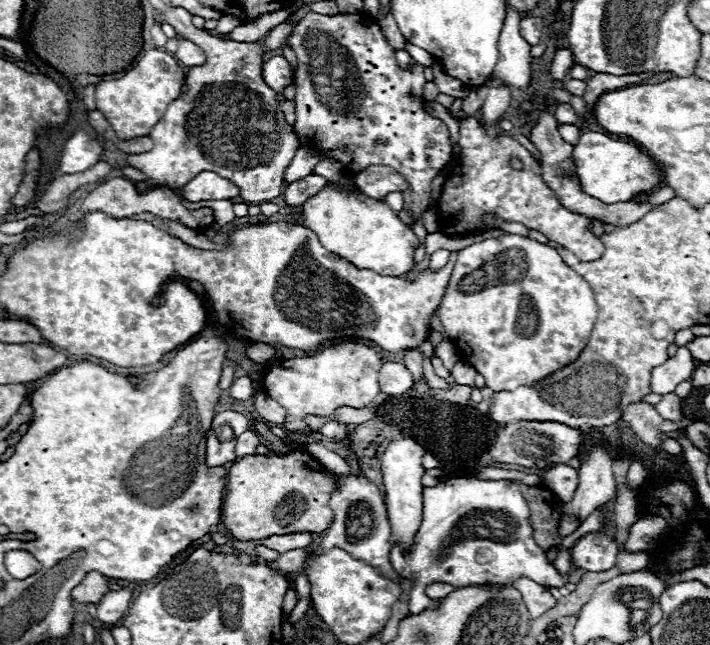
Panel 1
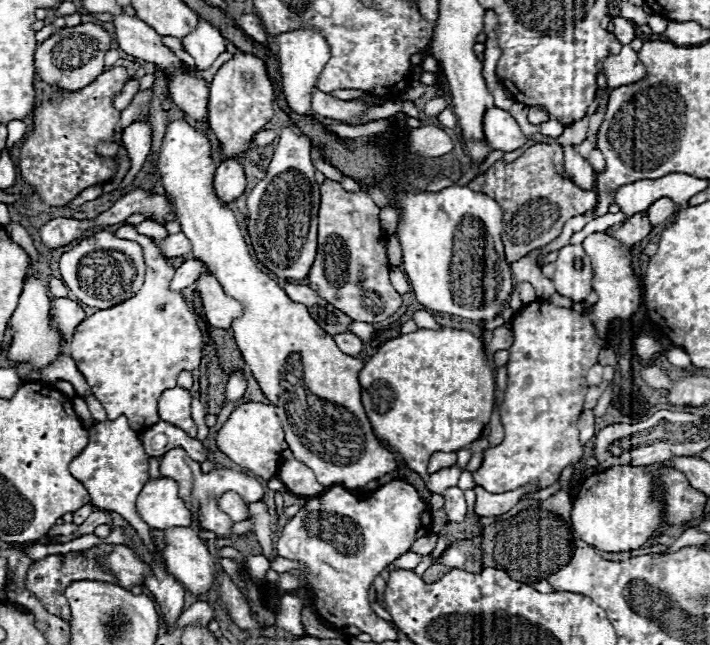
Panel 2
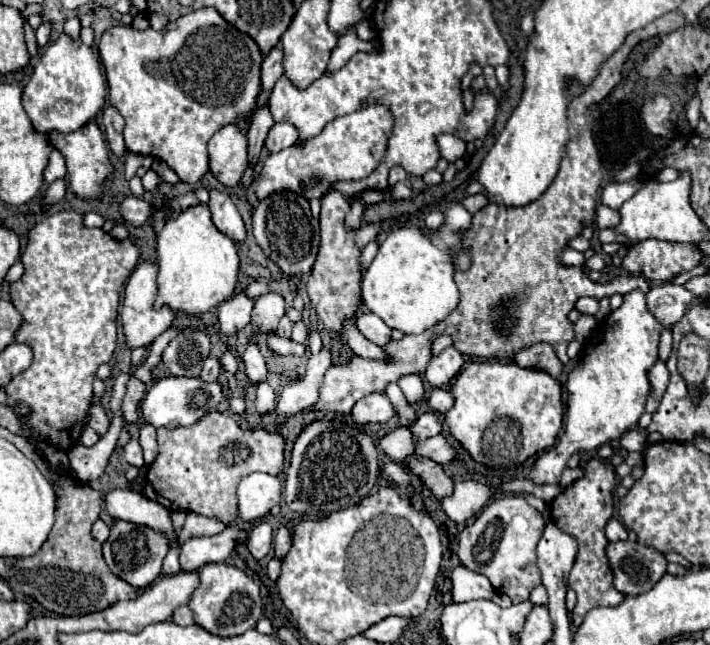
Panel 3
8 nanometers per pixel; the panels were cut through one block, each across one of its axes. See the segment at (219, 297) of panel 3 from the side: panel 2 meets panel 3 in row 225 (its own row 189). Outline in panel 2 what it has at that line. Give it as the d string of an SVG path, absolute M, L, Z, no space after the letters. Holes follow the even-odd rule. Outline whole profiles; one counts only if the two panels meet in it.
M176 120L166 128L158 170L162 174L166 196L174 200L174 208L178 214L178 222L182 224L182 232L192 242L194 258L202 260L208 266L208 270L218 278L218 282L224 286L226 294L236 298L244 306L244 316L234 320L232 324L234 338L244 356L244 362L248 364L252 376L258 380L264 396L270 400L270 404L280 408L276 410L276 414L282 422L288 448L292 450L294 458L300 460L304 466L308 466L314 472L316 480L328 488L334 484L342 484L346 488L358 488L368 484L370 480L378 480L386 474L396 472L398 468L396 454L390 452L386 446L378 444L360 400L358 372L362 370L364 364L358 358L340 352L338 346L334 344L334 338L326 334L310 318L308 308L304 304L292 302L286 296L286 292L276 284L276 280L272 280L254 264L254 258L250 256L242 232L236 224L234 212L228 206L224 206L214 192L216 164L210 154L212 148L206 132L192 128L186 120Z

